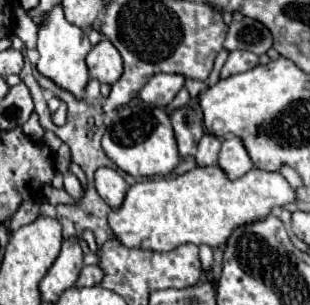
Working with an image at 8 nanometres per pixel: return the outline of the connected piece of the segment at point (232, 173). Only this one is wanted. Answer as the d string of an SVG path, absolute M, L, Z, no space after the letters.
M231 136L223 142L219 152L219 168L227 174L227 178L235 180L253 168L253 162L237 136Z

